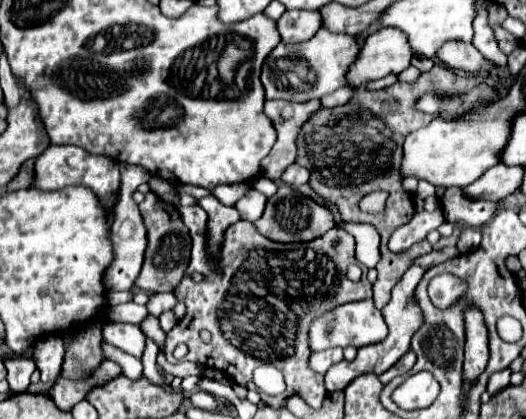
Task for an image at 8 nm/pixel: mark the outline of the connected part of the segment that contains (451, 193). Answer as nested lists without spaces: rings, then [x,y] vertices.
[[[447,188],[445,196],[441,198],[441,206],[443,206],[445,220],[459,228],[463,228],[463,226],[481,228],[483,224],[487,224],[493,218],[493,214],[497,210],[495,202],[469,200],[467,196],[463,196],[463,192],[459,188]]]

